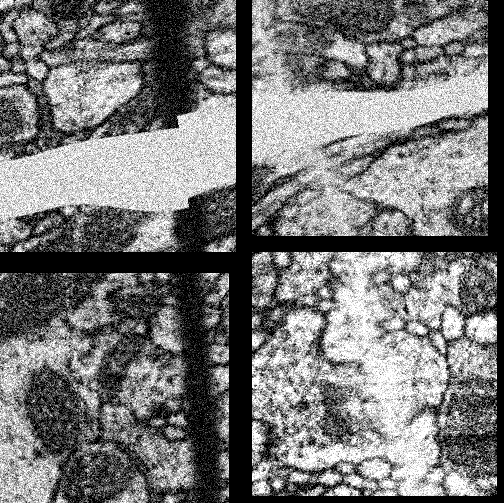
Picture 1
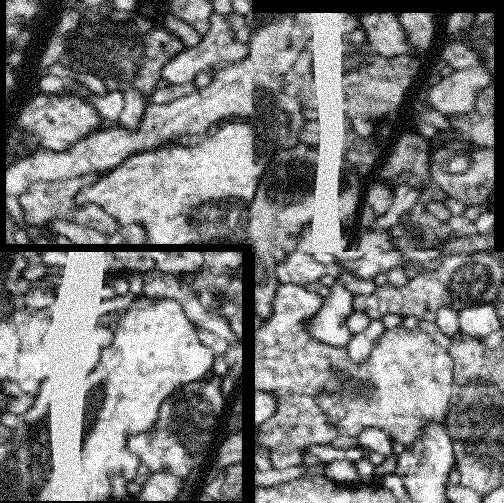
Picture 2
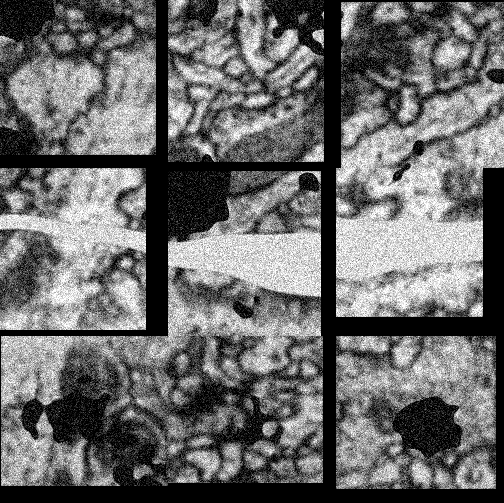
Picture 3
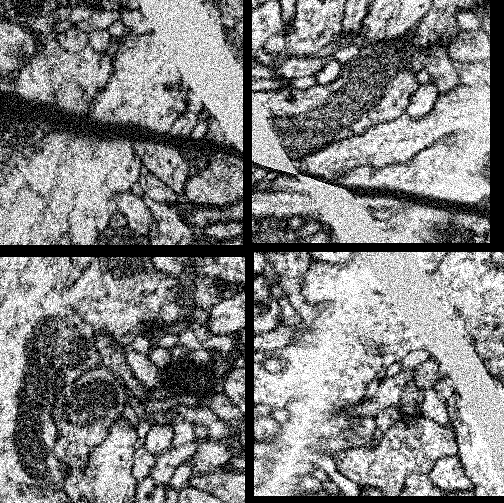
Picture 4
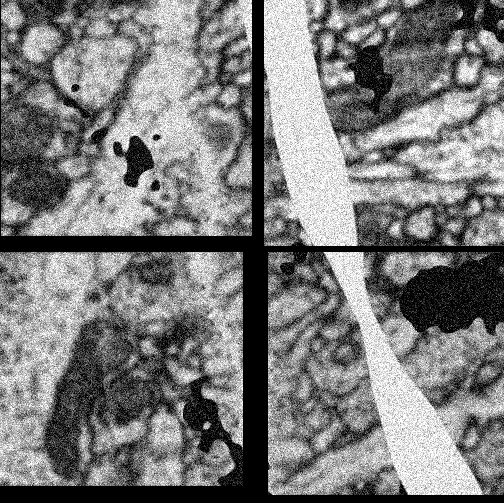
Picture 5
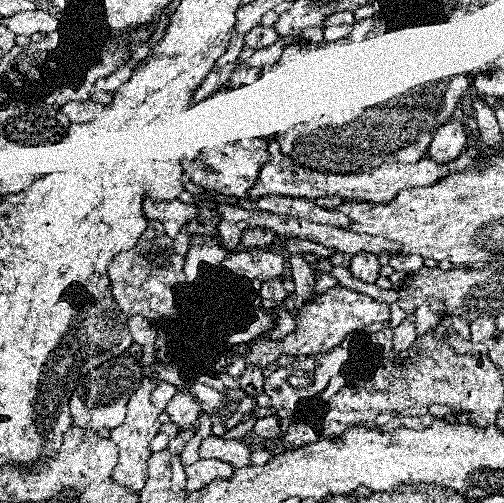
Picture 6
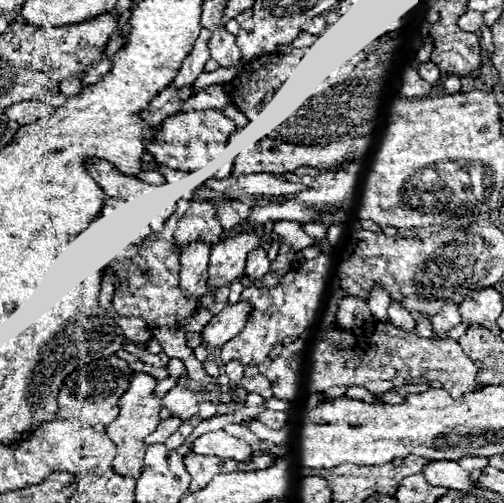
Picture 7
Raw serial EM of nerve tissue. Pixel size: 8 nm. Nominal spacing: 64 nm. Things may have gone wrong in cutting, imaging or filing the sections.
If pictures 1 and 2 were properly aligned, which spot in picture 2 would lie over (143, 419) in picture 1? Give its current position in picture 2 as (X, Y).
(357, 128)

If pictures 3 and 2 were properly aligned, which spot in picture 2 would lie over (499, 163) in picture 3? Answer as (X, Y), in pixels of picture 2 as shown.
(211, 185)

